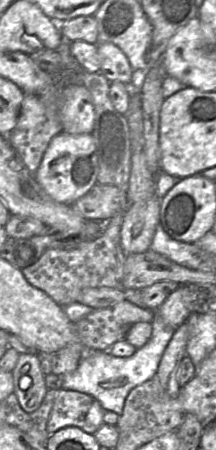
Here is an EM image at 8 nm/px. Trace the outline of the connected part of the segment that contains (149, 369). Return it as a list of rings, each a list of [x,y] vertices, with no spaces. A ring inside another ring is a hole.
[[[155,311],[149,341],[137,349],[132,356],[115,357],[109,351],[87,350],[76,370],[61,376],[62,388],[86,393],[94,397],[104,410],[113,411],[120,416],[130,391],[155,377],[162,355],[174,331]]]

